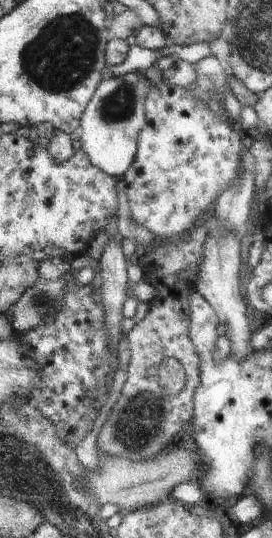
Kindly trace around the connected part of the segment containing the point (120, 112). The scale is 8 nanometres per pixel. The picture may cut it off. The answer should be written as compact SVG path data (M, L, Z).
M134 70L124 75L102 80L80 118L81 138L78 147L86 154L91 164L113 178L123 178L135 160L138 134L146 126L144 113L150 81L145 72Z

